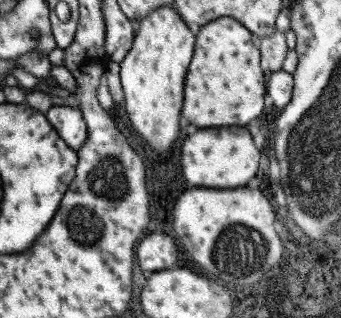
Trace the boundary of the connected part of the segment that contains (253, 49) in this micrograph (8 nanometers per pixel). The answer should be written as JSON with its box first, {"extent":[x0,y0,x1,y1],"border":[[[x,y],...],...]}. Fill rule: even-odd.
{"extent":[182,16,264,127],"border":[[[228,16],[201,25],[197,33],[194,55],[184,79],[182,117],[196,127],[246,125],[262,111],[264,97],[264,77],[258,67],[259,48],[255,38],[239,21]]]}

